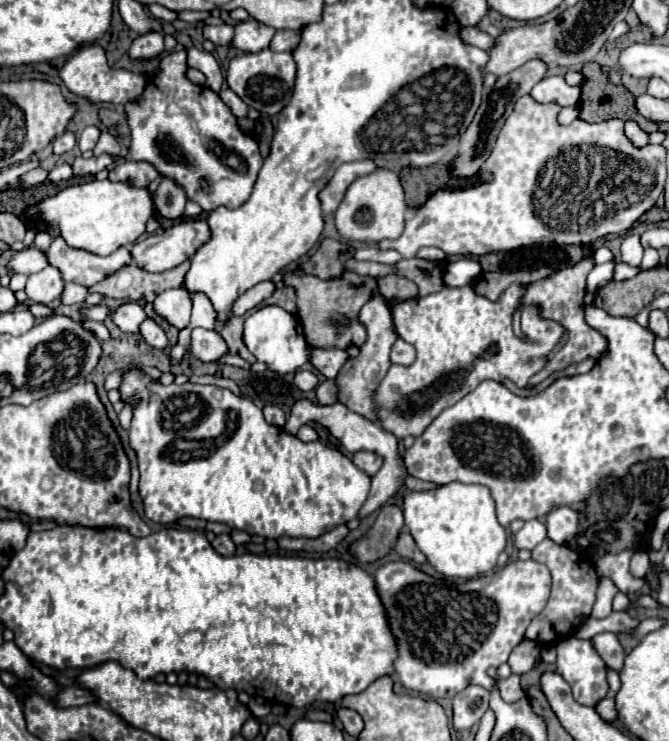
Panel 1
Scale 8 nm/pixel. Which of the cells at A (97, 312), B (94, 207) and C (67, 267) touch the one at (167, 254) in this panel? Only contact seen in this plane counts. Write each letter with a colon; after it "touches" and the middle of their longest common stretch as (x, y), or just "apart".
A: apart
B: touches (136, 240)
C: touches (131, 254)

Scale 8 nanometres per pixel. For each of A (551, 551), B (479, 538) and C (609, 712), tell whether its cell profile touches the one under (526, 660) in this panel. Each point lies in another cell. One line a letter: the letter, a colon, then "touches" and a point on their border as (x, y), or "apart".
A: touches (532, 641)
B: apart
C: apart

